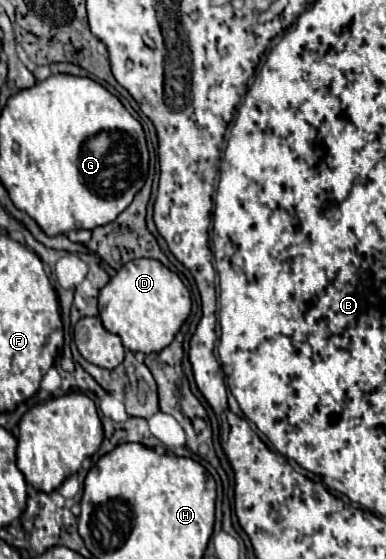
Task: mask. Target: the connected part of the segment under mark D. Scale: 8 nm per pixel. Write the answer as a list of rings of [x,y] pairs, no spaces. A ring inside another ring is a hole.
[[[136,258],[126,262],[100,290],[98,308],[102,324],[112,334],[120,336],[126,350],[150,354],[160,352],[174,340],[176,332],[190,314],[192,302],[190,292],[178,274],[158,260]]]

